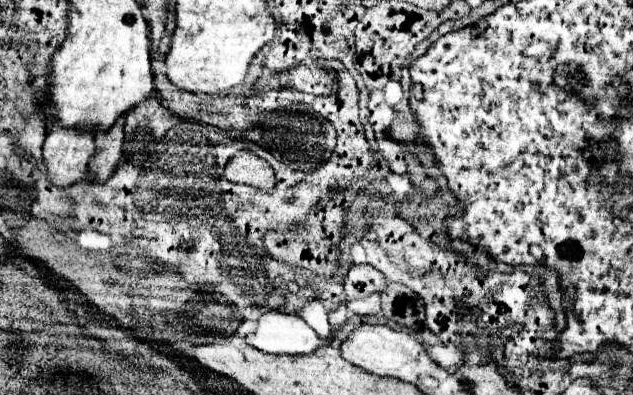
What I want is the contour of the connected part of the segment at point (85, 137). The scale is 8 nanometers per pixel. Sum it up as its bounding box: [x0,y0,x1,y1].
[44,119,94,187]

